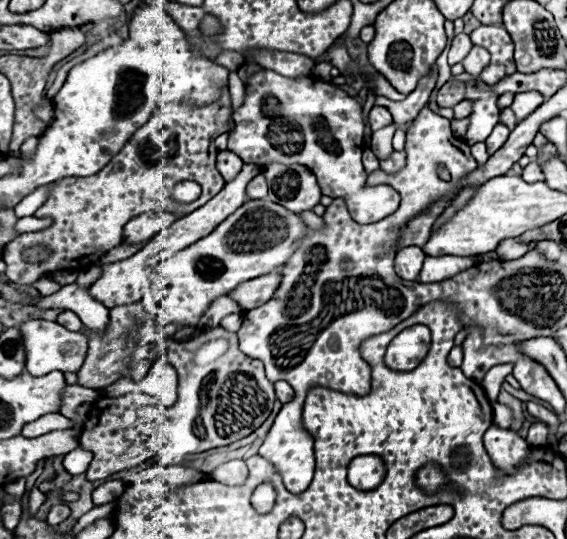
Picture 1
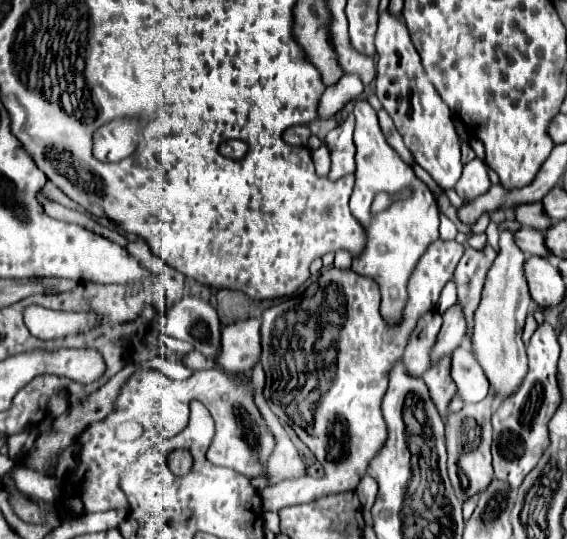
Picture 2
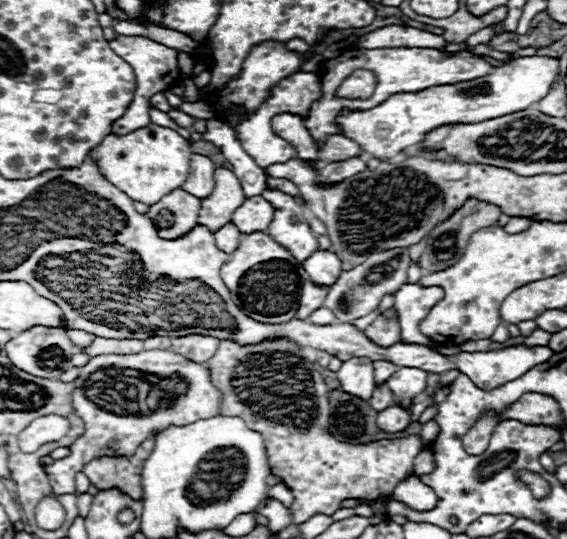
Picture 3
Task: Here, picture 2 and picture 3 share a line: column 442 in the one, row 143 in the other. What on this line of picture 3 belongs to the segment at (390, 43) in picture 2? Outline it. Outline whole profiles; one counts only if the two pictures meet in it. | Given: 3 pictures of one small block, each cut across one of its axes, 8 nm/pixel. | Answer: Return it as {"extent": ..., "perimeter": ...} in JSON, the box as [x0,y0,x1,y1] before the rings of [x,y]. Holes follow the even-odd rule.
{"extent":[90,124,190,206],"perimeter":[[[150,124],[126,136],[108,134],[98,150],[94,150],[94,154],[90,156],[102,162],[102,174],[106,174],[106,178],[110,178],[114,186],[130,194],[132,200],[152,206],[162,200],[162,196],[166,196],[170,190],[180,188],[186,180],[190,164],[190,144],[176,130]]]}

